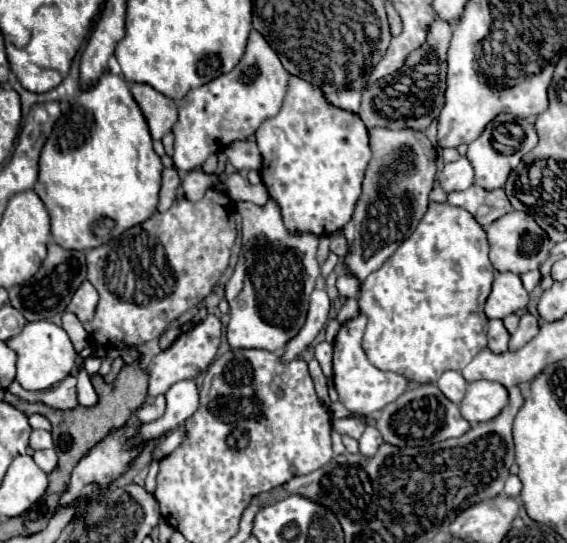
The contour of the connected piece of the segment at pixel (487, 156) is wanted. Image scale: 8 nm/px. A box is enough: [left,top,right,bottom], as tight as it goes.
[467,114,511,190]

